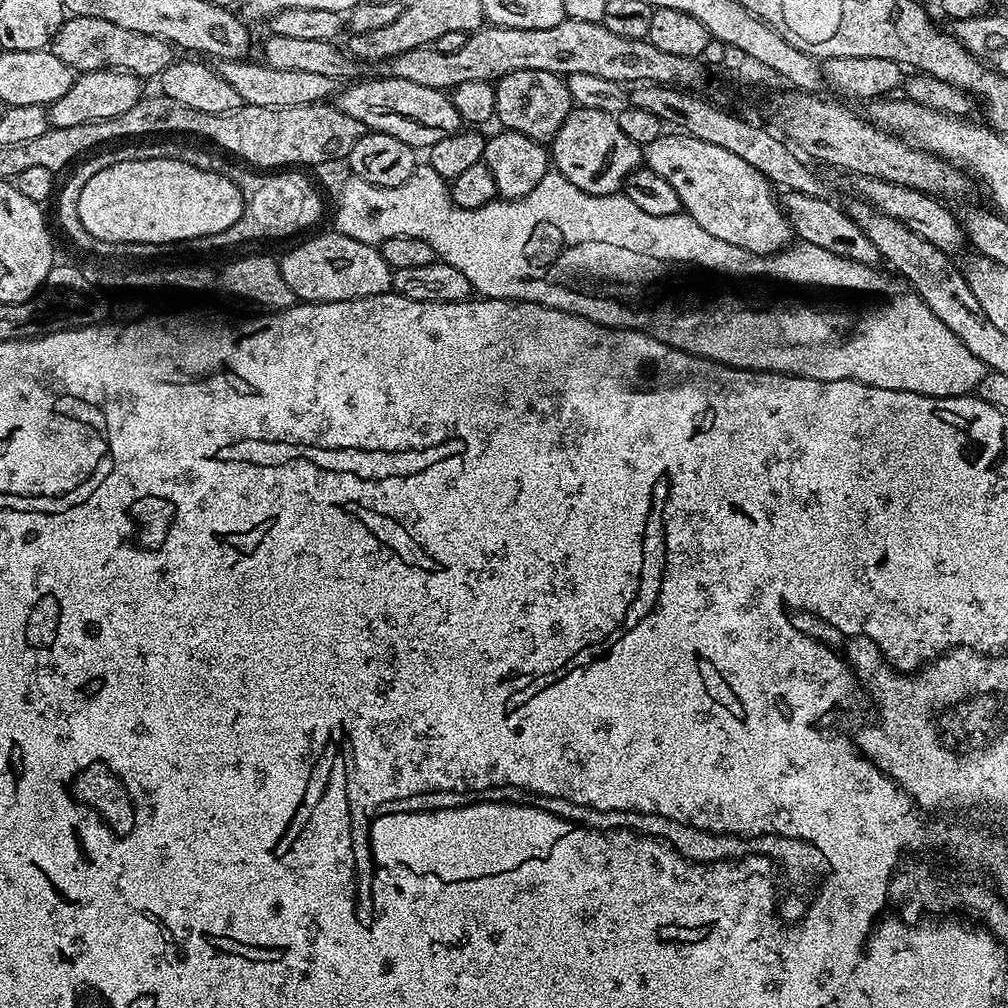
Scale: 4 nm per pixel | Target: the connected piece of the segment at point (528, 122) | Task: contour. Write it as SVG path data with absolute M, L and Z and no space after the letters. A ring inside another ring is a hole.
M514 70L510 74L500 77L499 80L495 81L495 85L495 119L500 120L499 127L509 132L521 132L541 142L551 142L556 137L562 122L566 122L566 118L572 113L574 107L570 98L567 79L550 70Z

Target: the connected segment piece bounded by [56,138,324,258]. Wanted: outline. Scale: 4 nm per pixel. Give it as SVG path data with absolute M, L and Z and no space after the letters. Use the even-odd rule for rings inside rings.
M168 138L163 142L165 144L146 144L150 142L128 142L124 145L124 152L104 152L108 150L100 150L95 154L89 155L87 158L81 159L79 163L71 169L72 177L70 177L59 189L56 203L58 202L58 222L61 228L70 236L71 240L82 250L94 252L98 256L116 256L118 258L158 258L160 256L168 256L176 251L186 252L192 248L196 252L208 252L210 250L218 250L220 248L232 248L235 244L244 244L247 240L280 240L283 236L292 236L295 232L300 232L303 228L308 228L311 224L316 224L320 220L320 215L324 212L324 204L320 201L322 192L319 187L309 177L303 176L300 170L276 170L269 174L264 170L253 170L251 167L245 166L240 162L233 162L231 159L225 158L219 151L209 150L207 147L195 148L192 144L175 144L175 139ZM150 156L161 156L162 158L174 158L186 162L190 166L198 166L199 168L208 168L212 172L223 172L228 176L236 186L238 186L243 198L242 218L238 218L238 222L225 230L222 234L202 235L201 238L192 240L180 240L177 245L172 243L108 243L96 240L86 226L82 224L82 218L78 216L78 199L82 194L82 186L86 182L90 182L90 178L94 178L94 174L98 174L98 170L102 170L106 166L114 166L118 162L125 160L147 160Z

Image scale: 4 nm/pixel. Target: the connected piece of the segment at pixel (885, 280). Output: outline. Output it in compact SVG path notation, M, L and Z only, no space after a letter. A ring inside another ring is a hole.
M427 166L417 167L415 174L406 178L402 186L379 188L365 180L353 178L347 182L335 202L337 202L335 231L346 234L358 242L377 246L386 242L386 238L395 236L422 238L422 242L428 243L430 250L434 250L437 261L454 266L454 270L466 274L466 282L470 282L473 293L481 297L489 300L525 300L547 308L558 307L564 312L575 312L578 316L585 316L587 320L601 321L607 328L643 330L647 336L658 336L662 342L666 342L672 348L713 360L724 364L727 368L745 368L751 372L781 372L787 376L814 378L822 382L857 380L866 386L878 386L882 390L906 390L927 396L967 396L975 393L978 382L982 382L986 371L984 363L974 358L974 354L970 354L966 346L962 346L960 339L949 330L946 322L942 322L942 318L934 314L934 310L930 310L930 306L926 306L926 302L922 302L915 292L901 287L891 275L883 276L879 272L881 270L879 267L854 262L838 254L830 254L830 250L822 250L818 246L803 242L793 243L772 256L755 256L738 246L730 246L730 242L722 242L722 238L714 238L706 234L706 230L702 230L702 226L698 226L698 222L694 222L694 218L690 218L683 211L665 216L646 214L646 210L632 212L634 202L620 204L620 194L615 196L586 194L586 190L578 190L574 182L570 182L555 170L549 170L542 178L542 182L538 182L538 186L534 186L534 190L530 190L530 194L522 198L517 200L497 198L486 206L477 208L463 208L454 203L449 181L443 180L433 168ZM600 208L616 208L616 218L610 214L602 214L604 244L600 244L600 240L588 240L588 236L592 236L592 232L588 232L588 212L600 212ZM584 272L588 272L588 280L592 280L588 288L596 292L592 300L584 300Z

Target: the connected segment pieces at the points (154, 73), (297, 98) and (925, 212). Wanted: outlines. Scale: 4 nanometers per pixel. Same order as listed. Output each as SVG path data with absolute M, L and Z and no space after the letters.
M69 15L52 39L50 50L77 73L117 68L120 72L132 72L141 78L156 78L170 62L170 45L167 40L159 40L157 36L143 36L134 30L122 30L122 26L106 22L106 18Z
M249 58L239 60L220 60L218 71L226 82L230 82L230 87L238 94L241 104L250 106L266 106L267 108L289 108L290 106L306 106L308 104L323 103L335 95L338 82L335 77L317 74L304 73L303 70L274 70L269 64L257 62L254 64Z
M853 175L851 180L853 192L851 195L853 197L863 200L872 208L877 208L882 214L902 222L902 226L914 230L914 234L918 234L926 242L938 246L938 250L957 254L956 252L962 251L964 246L966 248L964 225L957 218L957 215L955 218L948 209L944 208L945 201L943 199L929 196L928 193L919 192L910 186L886 182L882 178L874 178L873 176Z

